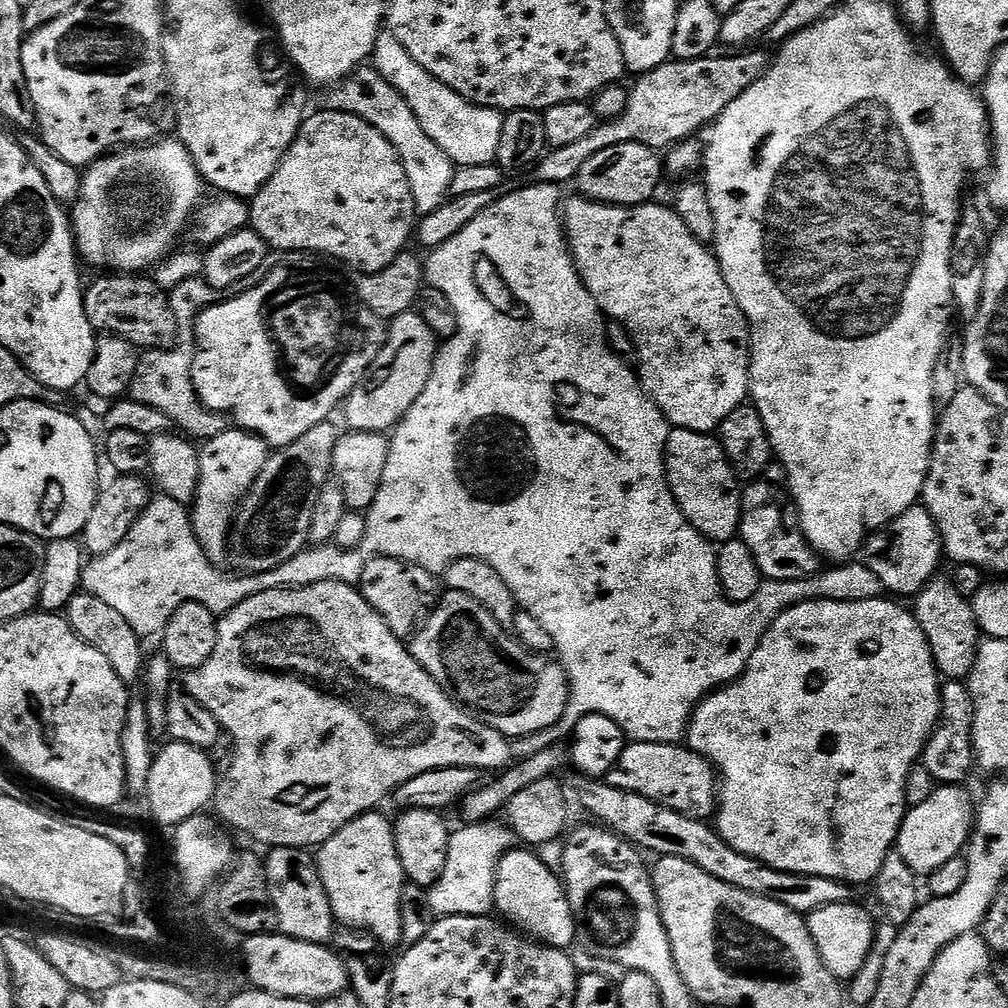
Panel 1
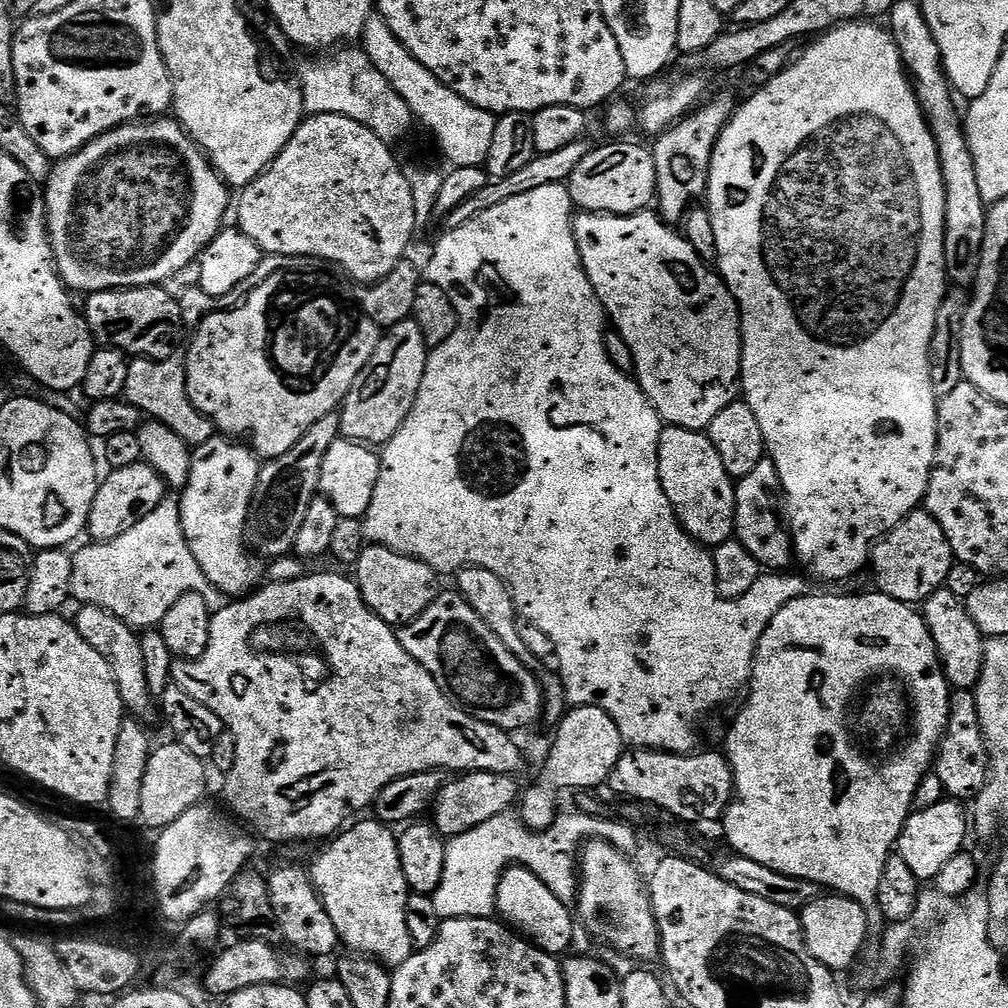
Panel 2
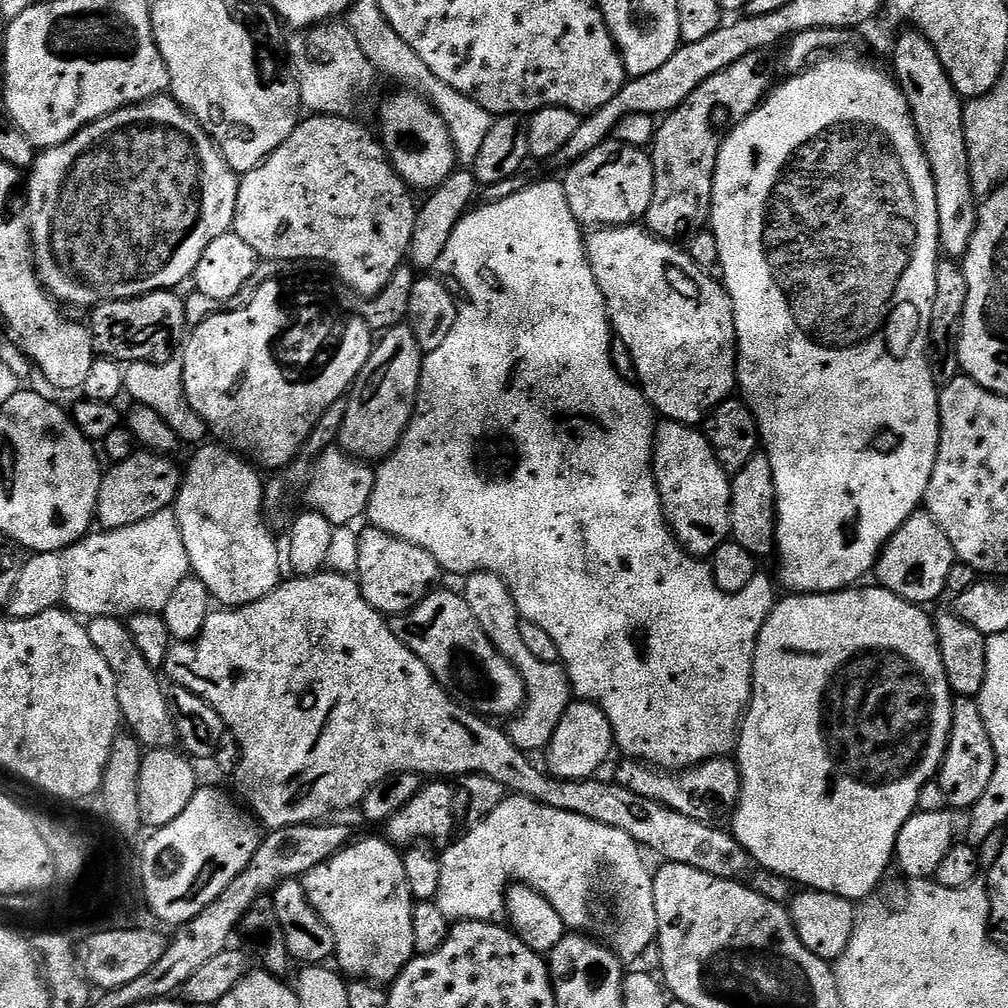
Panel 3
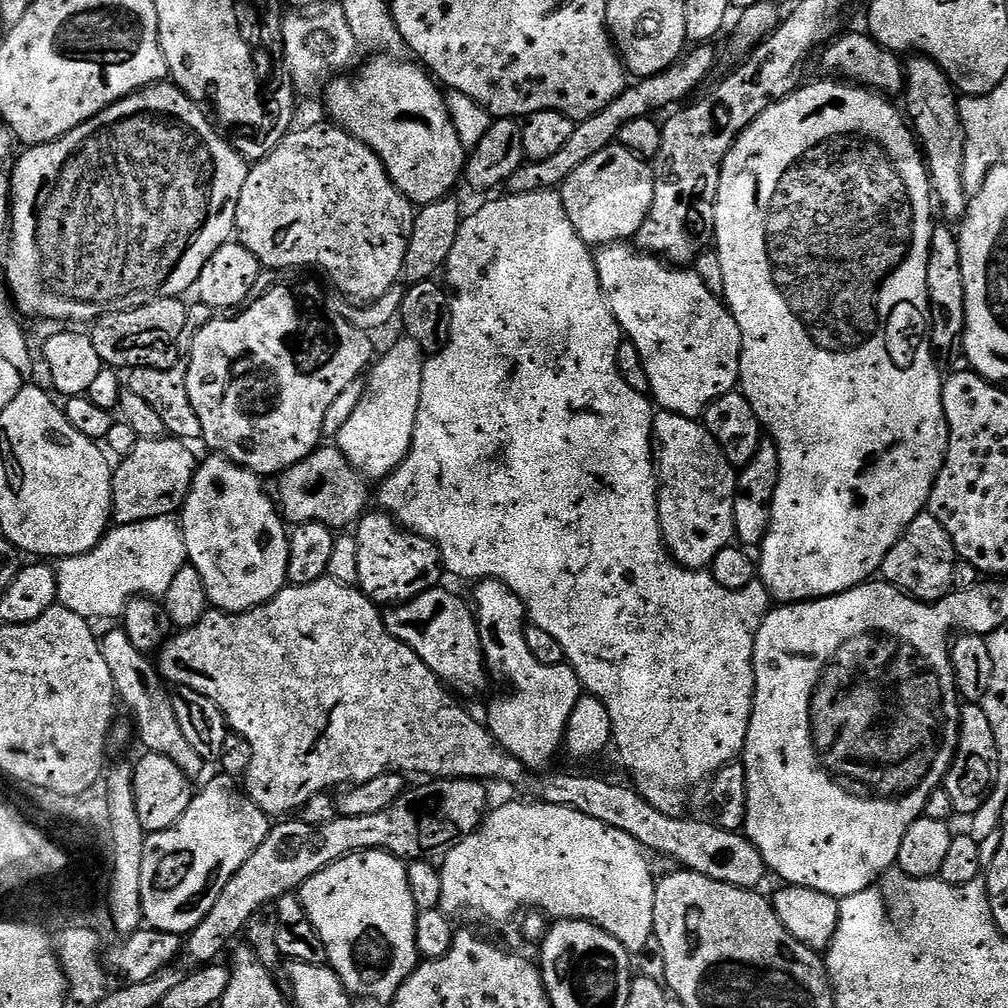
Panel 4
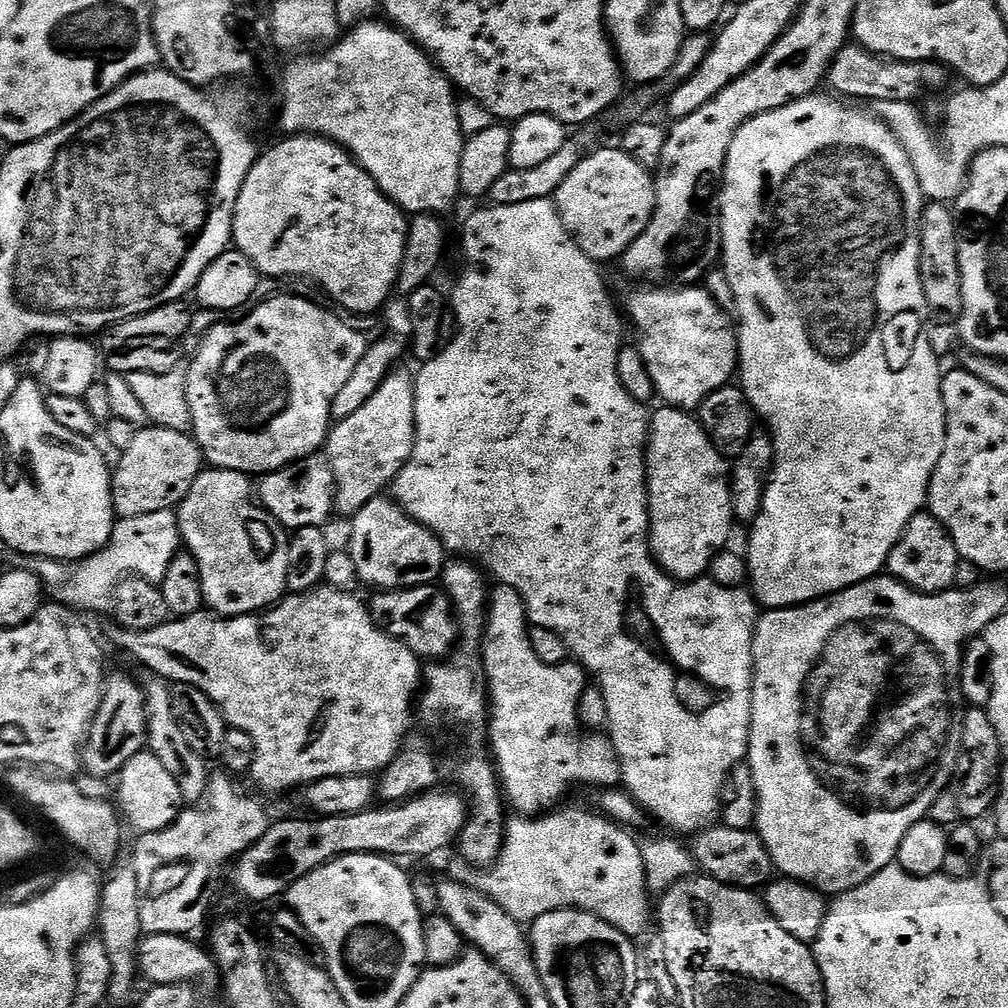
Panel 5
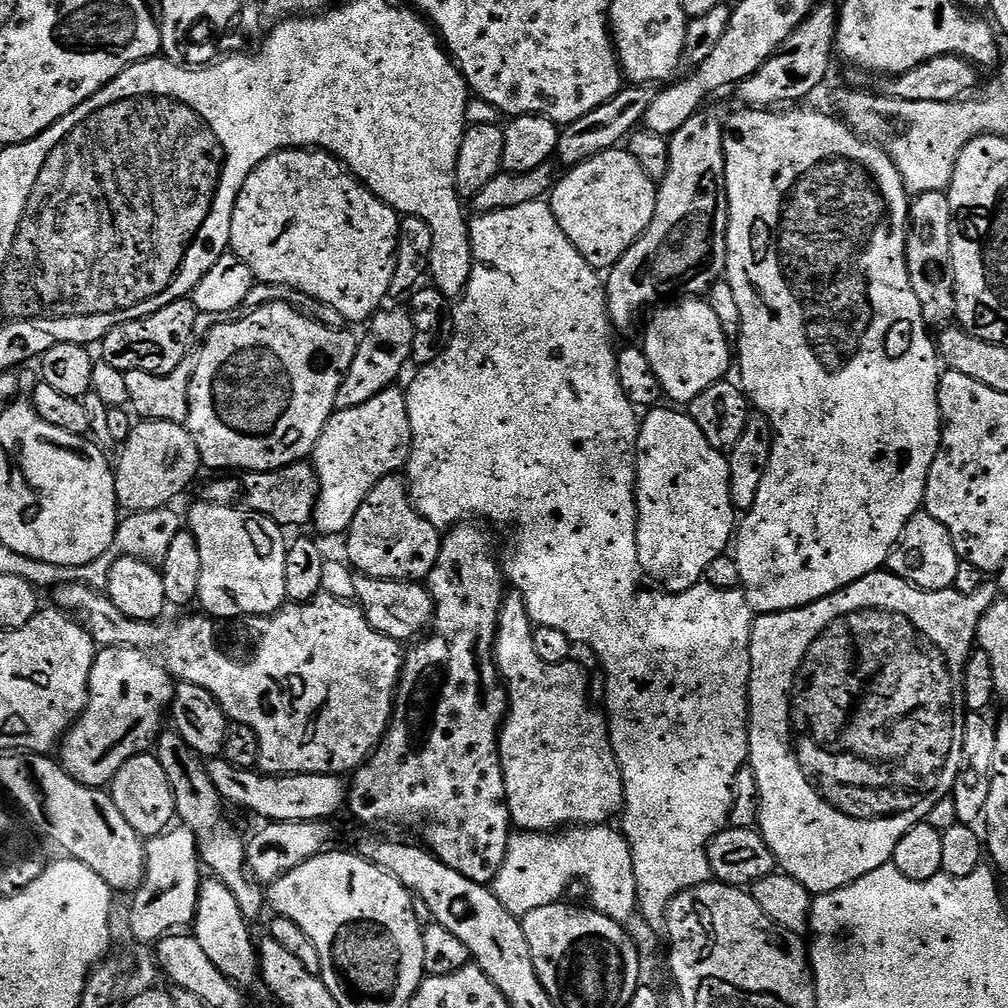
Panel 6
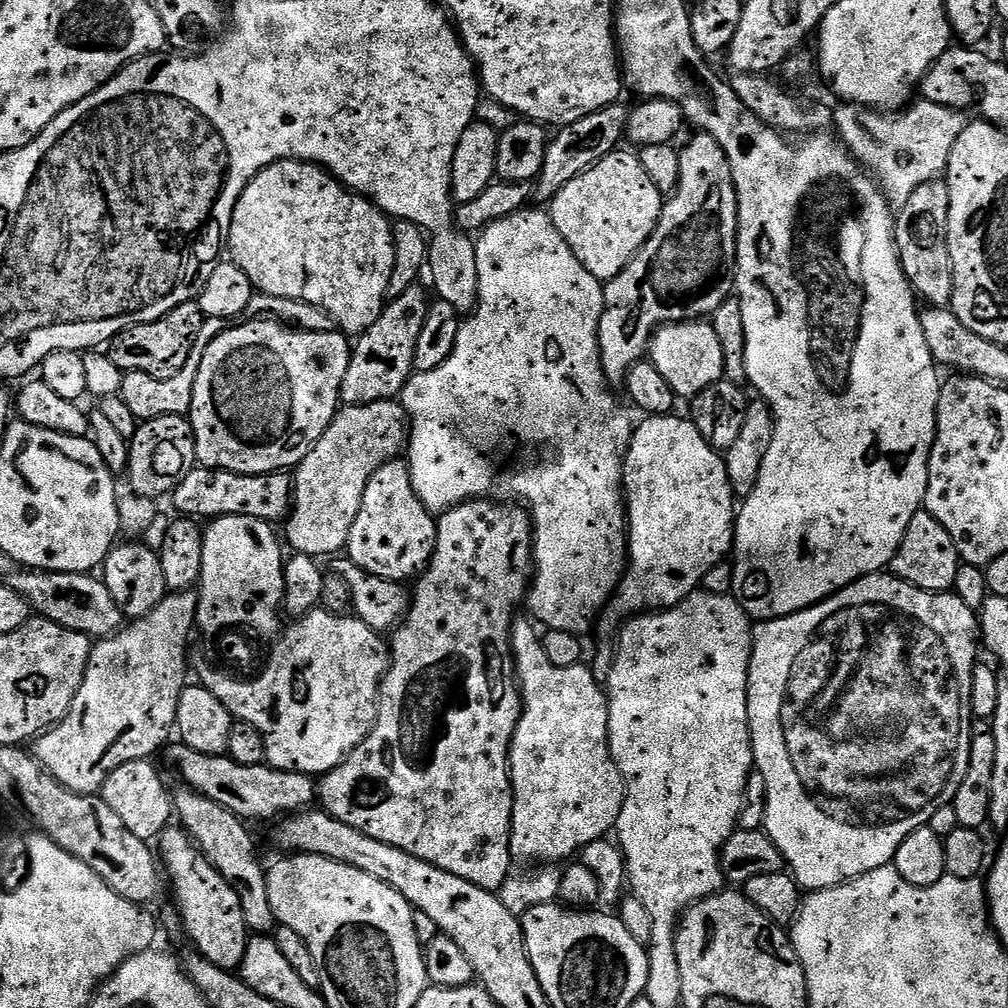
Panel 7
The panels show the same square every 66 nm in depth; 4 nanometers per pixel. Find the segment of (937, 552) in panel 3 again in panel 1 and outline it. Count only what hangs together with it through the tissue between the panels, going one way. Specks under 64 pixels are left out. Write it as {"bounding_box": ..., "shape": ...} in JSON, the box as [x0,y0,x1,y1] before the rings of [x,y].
{"bounding_box":[862,506,945,597],"shape":[[[923,506],[906,510],[898,518],[894,518],[885,528],[872,533],[864,542],[862,563],[874,574],[878,574],[878,582],[889,593],[897,597],[915,597],[930,581],[937,579],[940,563],[945,563],[944,543],[940,541],[940,531],[936,525],[936,517]]]}

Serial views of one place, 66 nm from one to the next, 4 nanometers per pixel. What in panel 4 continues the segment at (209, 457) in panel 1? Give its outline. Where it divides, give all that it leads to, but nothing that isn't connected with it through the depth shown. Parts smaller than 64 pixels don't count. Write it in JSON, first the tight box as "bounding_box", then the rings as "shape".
{"bounding_box":[178,454,290,614],"shape":[[[219,454],[209,457],[209,460],[199,461],[188,497],[184,499],[184,507],[178,516],[178,527],[184,533],[184,545],[191,567],[202,574],[209,605],[229,614],[249,612],[274,599],[288,584],[290,532],[274,507],[273,497],[264,493],[265,481],[261,477]]]}

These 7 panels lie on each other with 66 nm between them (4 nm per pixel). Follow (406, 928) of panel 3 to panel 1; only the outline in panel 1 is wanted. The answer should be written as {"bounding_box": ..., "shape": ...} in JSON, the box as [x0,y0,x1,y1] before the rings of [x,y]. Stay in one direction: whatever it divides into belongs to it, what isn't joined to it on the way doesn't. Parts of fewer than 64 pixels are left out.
{"bounding_box":[314,810,406,946],"shape":[[[380,810],[364,812],[358,818],[346,822],[342,830],[338,830],[327,842],[315,849],[314,855],[322,886],[326,886],[326,894],[330,898],[330,906],[337,921],[341,925],[369,932],[381,945],[389,946],[388,944],[399,945],[402,941],[400,903],[406,877],[402,870],[402,862],[398,858],[393,821],[387,820],[382,813]]]}

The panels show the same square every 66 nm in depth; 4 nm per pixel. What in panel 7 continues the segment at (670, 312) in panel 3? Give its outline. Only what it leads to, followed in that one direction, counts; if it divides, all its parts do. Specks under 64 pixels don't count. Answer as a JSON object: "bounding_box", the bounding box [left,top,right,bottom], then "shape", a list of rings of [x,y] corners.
{"bounding_box":[650,320,724,398],"shape":[[[686,320],[682,324],[665,324],[656,329],[650,345],[650,359],[658,374],[670,382],[680,398],[694,397],[706,390],[706,386],[724,379],[722,345],[711,323],[704,320]]]}

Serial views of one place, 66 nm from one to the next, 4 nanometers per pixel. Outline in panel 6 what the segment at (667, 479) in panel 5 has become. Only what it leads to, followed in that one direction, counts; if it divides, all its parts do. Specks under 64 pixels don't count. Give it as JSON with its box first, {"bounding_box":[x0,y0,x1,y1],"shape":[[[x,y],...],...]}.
{"bounding_box":[636,406,738,592],"shape":[[[657,406],[641,419],[640,433],[636,439],[636,537],[638,538],[638,562],[641,573],[652,580],[657,580],[657,585],[662,586],[663,591],[685,592],[697,587],[704,580],[704,571],[714,562],[714,558],[725,555],[729,551],[734,540],[734,533],[738,527],[738,509],[732,505],[732,495],[730,494],[730,466],[725,453],[714,450],[710,442],[706,442],[706,434],[698,430],[698,426],[688,417],[687,411],[677,410],[675,407],[664,408]]]}

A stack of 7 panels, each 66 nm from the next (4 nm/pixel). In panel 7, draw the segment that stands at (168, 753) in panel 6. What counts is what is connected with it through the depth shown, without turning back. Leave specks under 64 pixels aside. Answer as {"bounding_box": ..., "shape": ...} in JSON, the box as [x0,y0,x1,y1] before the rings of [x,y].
{"bounding_box":[174,786,277,933],"shape":[[[184,786],[181,789],[181,792],[177,791],[174,796],[174,812],[178,817],[179,827],[192,837],[200,851],[204,853],[205,858],[220,871],[222,878],[226,878],[226,882],[232,887],[234,894],[238,894],[238,902],[242,902],[242,918],[246,922],[249,933],[271,933],[277,927],[276,915],[274,910],[270,910],[266,868],[265,865],[260,865],[260,856],[256,853],[256,844],[252,841],[251,834],[248,833],[249,825],[230,810],[226,810],[226,806],[206,798],[200,792],[194,791],[193,788]]]}

